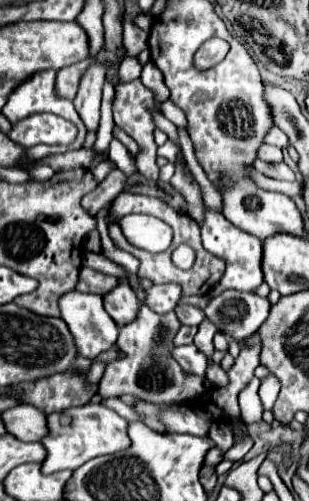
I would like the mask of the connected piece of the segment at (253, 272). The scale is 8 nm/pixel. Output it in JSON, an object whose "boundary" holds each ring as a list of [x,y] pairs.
{"boundary":[[[206,210],[206,222],[202,228],[202,246],[212,252],[214,256],[222,258],[226,262],[226,272],[222,280],[216,284],[216,292],[236,288],[236,290],[254,290],[262,284],[264,274],[260,272],[260,260],[262,260],[262,240],[258,240],[252,234],[246,234],[232,226],[222,214]]]}

